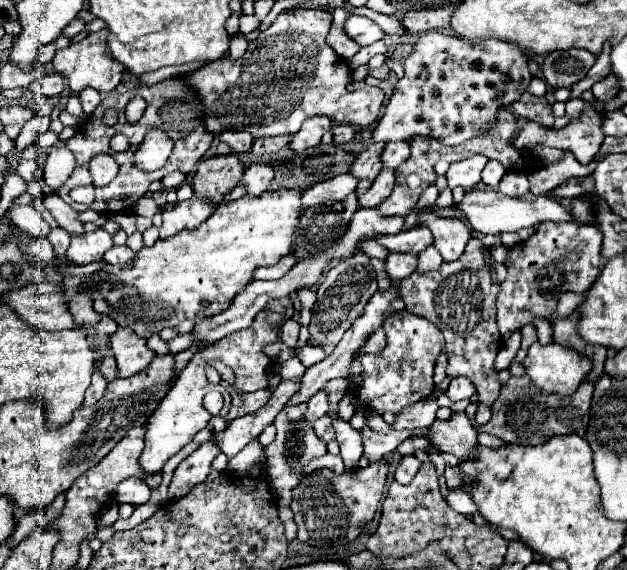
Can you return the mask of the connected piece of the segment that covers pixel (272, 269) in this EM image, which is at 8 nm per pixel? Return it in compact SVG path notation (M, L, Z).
M285 256L281 258L281 262L277 262L275 266L267 266L267 268L257 268L255 272L255 278L257 280L279 280L283 278L293 266L295 266L295 258L293 256Z

